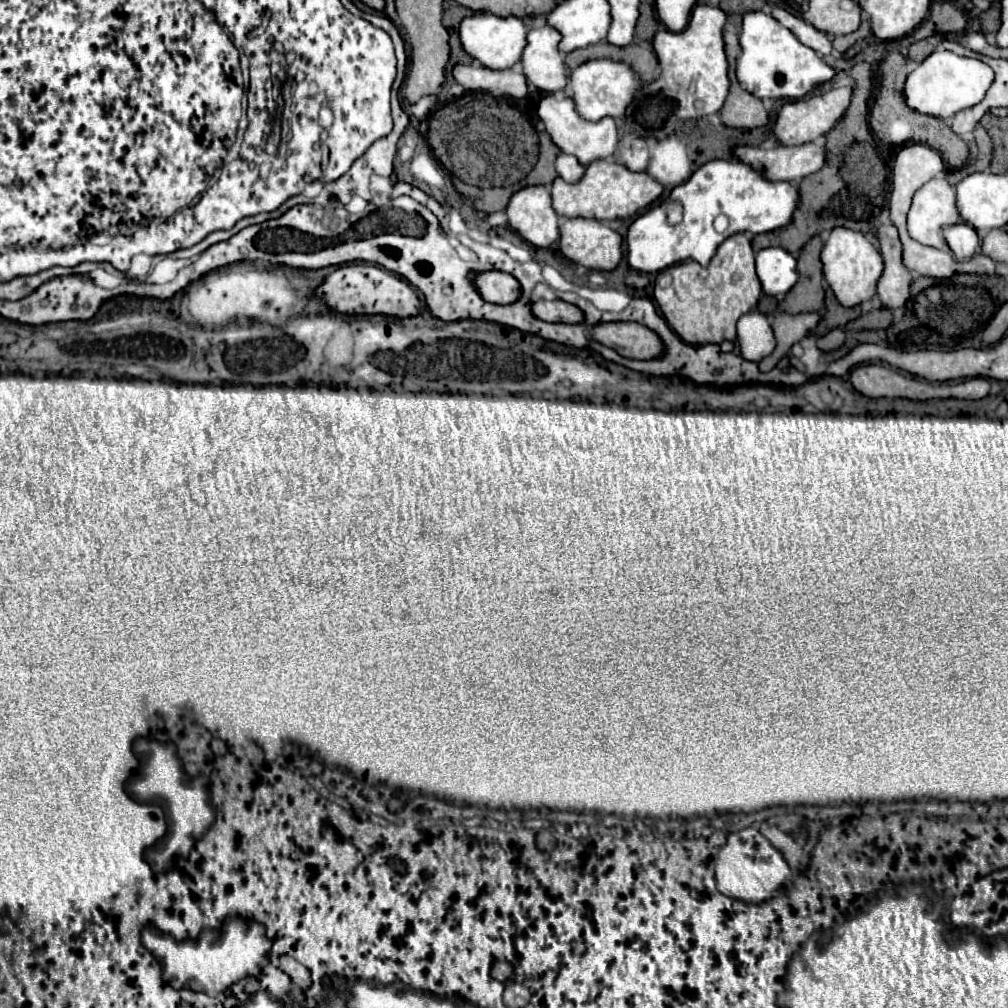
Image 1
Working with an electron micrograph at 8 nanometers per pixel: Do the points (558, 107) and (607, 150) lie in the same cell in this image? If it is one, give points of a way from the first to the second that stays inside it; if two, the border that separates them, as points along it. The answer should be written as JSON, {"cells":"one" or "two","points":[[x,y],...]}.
{"cells":"one","points":[[592,140]]}

